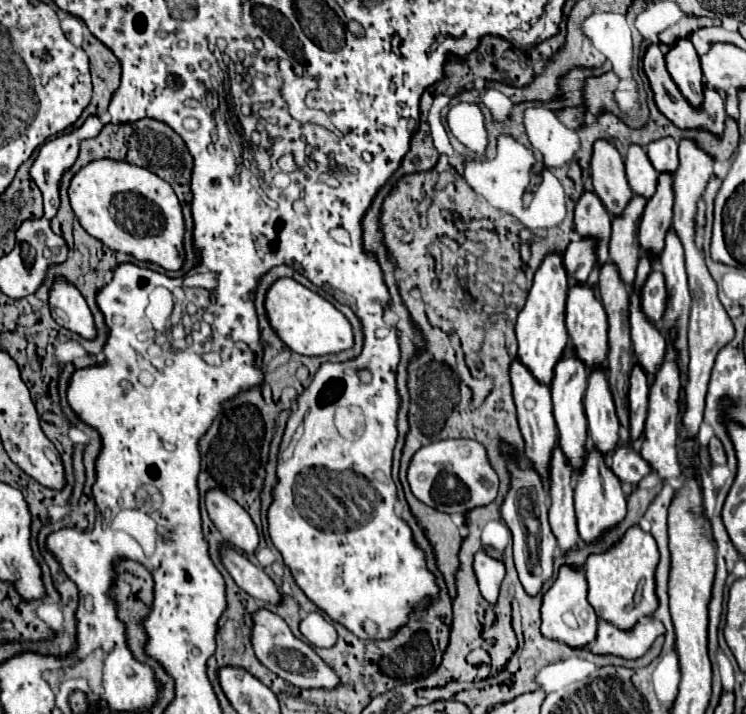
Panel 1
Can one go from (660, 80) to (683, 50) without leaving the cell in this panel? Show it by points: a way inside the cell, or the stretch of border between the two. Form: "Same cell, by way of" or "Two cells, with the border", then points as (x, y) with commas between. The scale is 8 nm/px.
Two cells, with the border (665, 52), (667, 70), (691, 106)

